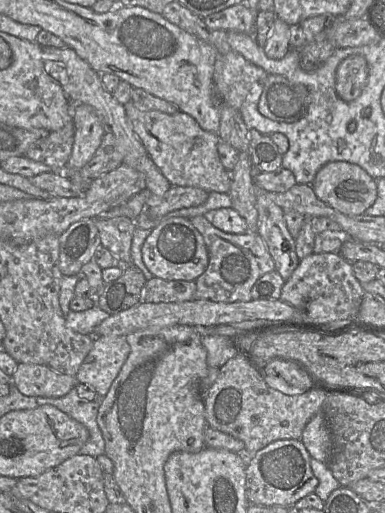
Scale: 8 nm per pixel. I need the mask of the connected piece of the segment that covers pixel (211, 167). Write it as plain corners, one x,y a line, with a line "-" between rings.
131,101
123,105
132,129
149,156
170,185
191,186
210,192
229,193
231,174
222,165
218,152
217,133
202,129
184,112
167,114
136,107

